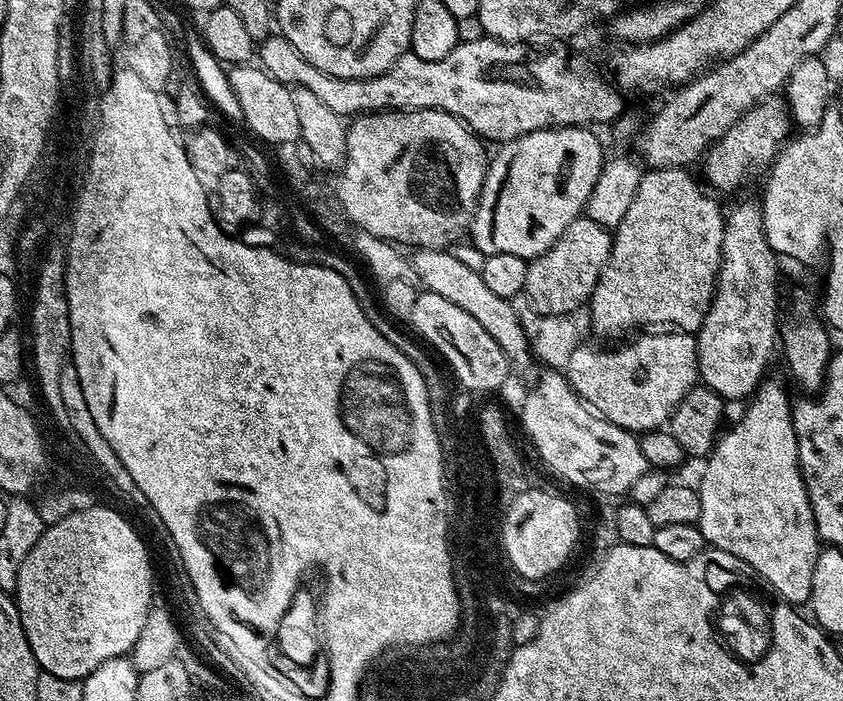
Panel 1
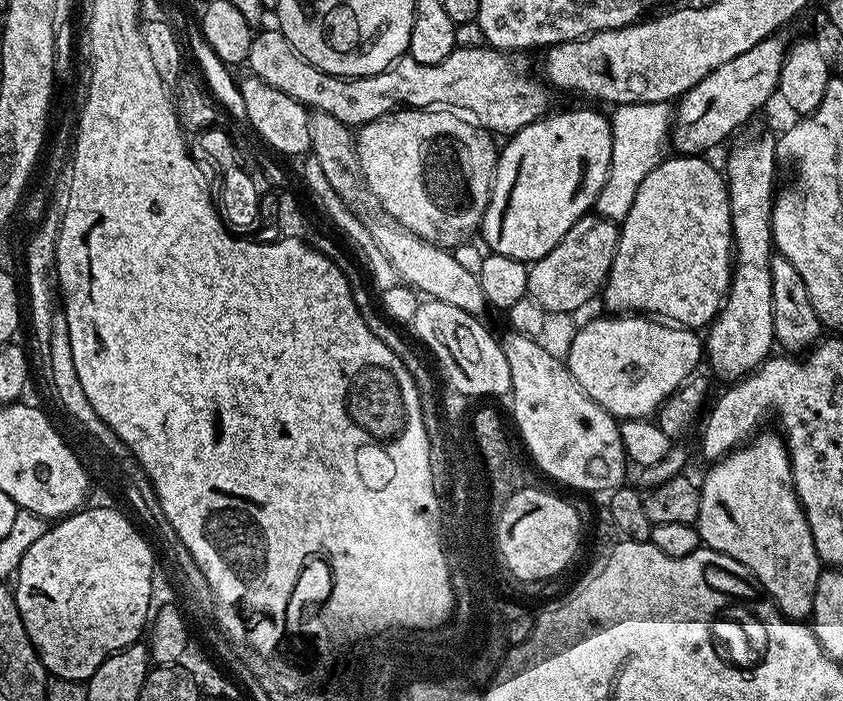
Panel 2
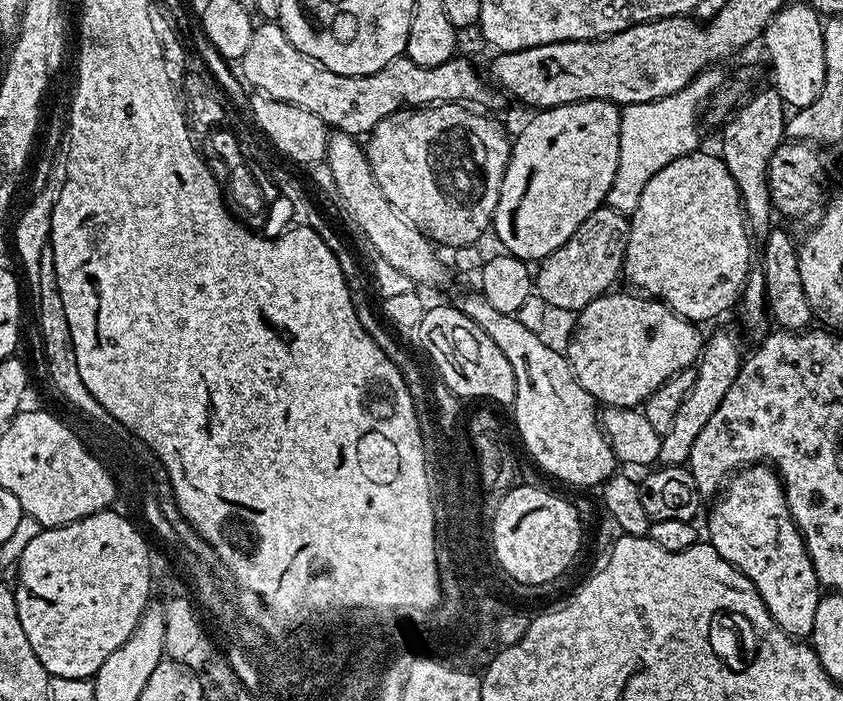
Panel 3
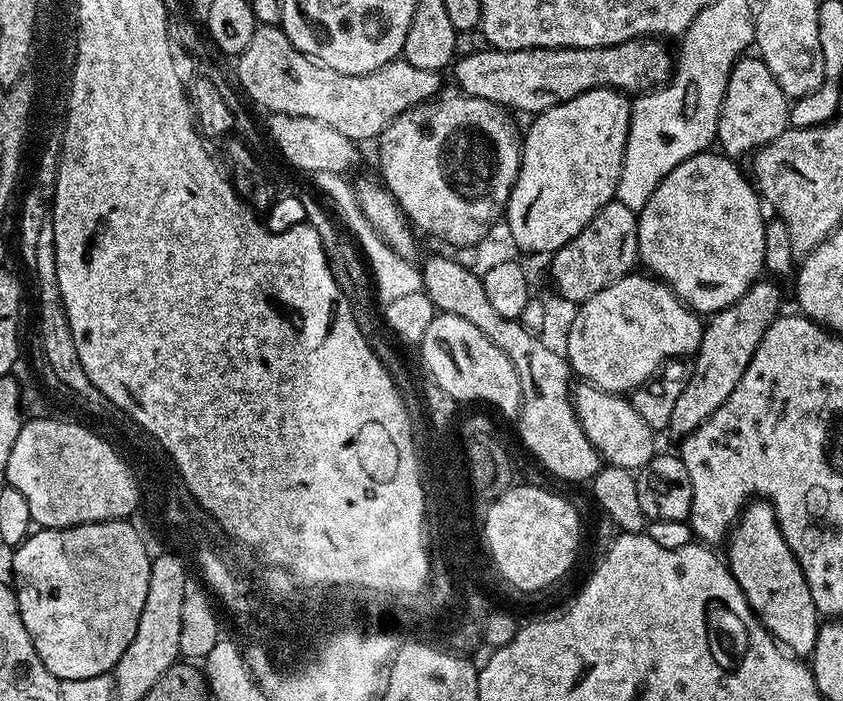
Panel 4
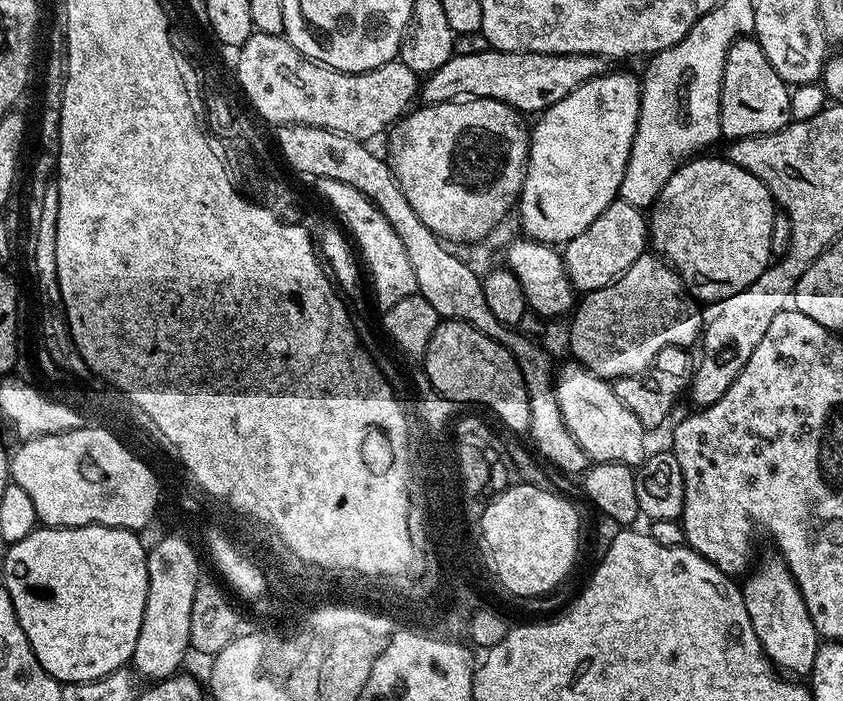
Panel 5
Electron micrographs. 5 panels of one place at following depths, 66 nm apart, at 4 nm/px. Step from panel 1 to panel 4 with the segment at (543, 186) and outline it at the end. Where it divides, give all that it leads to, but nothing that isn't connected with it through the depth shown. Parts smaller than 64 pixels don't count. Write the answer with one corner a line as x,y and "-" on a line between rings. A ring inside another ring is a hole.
595,88
531,117
532,125
522,136
520,169
502,213
503,223
508,223
512,240
522,251
545,254
558,251
578,234
578,230
582,230
582,226
586,226
586,222
590,222
590,218
594,218
594,214
598,214
602,206
614,199
631,113
632,106
625,93
617,92
615,88

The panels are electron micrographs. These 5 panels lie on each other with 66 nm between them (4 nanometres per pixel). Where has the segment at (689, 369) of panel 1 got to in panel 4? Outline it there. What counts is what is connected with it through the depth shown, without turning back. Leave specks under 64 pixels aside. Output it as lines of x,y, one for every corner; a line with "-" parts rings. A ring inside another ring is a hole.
651,274
636,275
623,276
610,286
606,286
606,290
598,290
598,294
594,294
594,298
579,305
577,313
574,314
573,325
570,326
566,345
569,369
583,383
593,384
603,392
617,394
635,392
637,388
641,388
642,385
653,379
659,373
656,371
667,360
672,360
675,356
691,357
698,350
704,333
701,317
687,304
682,303
663,280
657,280

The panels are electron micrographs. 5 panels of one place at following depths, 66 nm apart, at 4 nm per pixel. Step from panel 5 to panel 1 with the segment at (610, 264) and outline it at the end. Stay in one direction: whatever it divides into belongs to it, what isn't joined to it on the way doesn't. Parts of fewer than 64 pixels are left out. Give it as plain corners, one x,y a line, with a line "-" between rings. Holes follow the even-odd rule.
582,214
574,222
570,222
570,226
566,226
566,230
562,230
562,234
554,242
554,246
550,246
550,250
546,250
540,256
532,257
528,266
523,293
528,297
537,317
571,316
578,313
577,311
583,304
585,307
591,301
594,286
612,253
612,237
613,233
609,229
591,220
587,214

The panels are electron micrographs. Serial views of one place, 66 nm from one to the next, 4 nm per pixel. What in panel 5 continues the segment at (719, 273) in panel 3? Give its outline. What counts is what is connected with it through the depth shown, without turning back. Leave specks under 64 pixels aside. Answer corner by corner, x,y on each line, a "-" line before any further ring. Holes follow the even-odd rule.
712,154
689,159
677,168
647,217
651,251
675,268
697,302
730,298
768,268
774,259
770,226
778,211
770,190
758,177
726,158
708,155

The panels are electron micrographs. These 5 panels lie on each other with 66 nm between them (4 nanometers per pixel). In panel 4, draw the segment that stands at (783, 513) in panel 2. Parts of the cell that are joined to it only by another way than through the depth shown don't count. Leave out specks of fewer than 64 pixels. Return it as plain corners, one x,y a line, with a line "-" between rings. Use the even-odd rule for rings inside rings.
753,499
745,507
739,520
730,529
727,544
727,566
746,594
748,605
763,622
764,629
791,655
797,658
811,657
818,627
814,598
810,598
810,586
802,574
796,555
784,541
776,511
767,499

